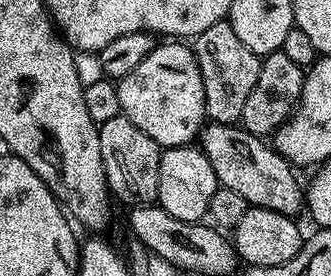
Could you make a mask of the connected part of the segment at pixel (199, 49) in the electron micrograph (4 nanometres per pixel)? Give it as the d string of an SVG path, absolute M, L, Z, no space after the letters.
M229 21L209 25L205 33L194 36L193 50L201 73L201 85L205 89L207 119L212 123L238 124L245 113L245 101L249 101L249 93L253 93L253 85L257 85L260 56L248 49L237 33L233 33Z

